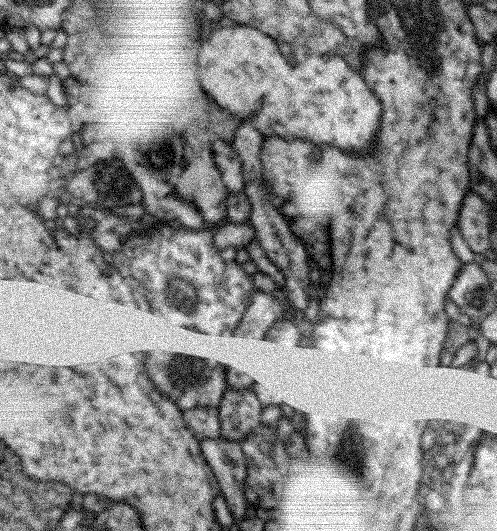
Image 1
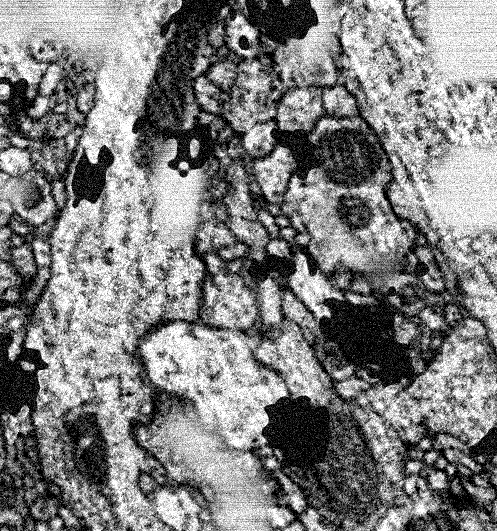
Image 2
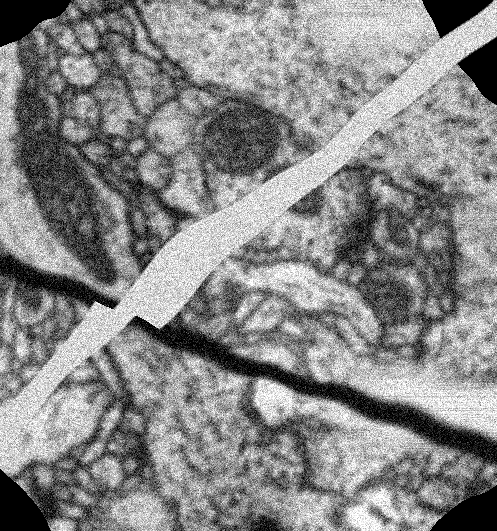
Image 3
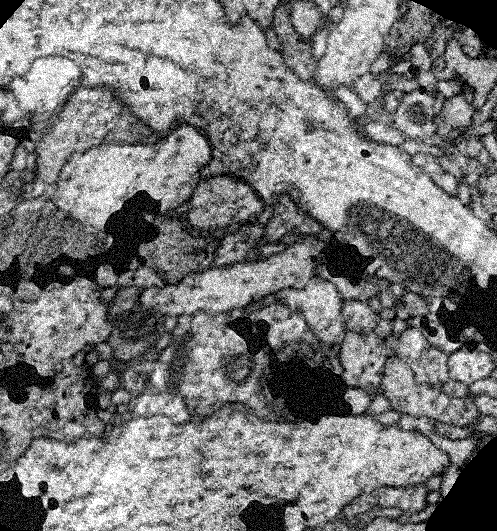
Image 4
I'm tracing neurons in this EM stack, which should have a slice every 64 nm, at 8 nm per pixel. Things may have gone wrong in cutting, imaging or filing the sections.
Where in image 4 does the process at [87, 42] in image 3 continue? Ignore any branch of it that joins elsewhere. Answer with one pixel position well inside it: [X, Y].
[488, 405]

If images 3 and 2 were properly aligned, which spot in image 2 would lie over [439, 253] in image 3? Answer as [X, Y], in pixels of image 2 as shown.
[431, 332]

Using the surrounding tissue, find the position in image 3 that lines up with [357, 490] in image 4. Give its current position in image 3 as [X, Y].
[235, 16]

